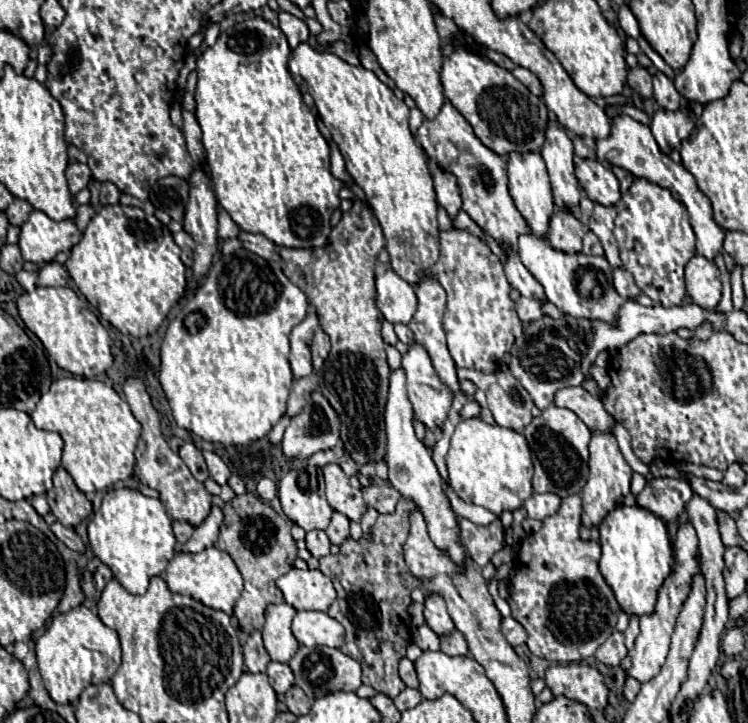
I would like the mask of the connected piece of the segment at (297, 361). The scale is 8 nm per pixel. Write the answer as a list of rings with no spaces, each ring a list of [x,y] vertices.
[[[310,312],[290,334],[290,366],[294,378],[304,378],[312,374],[312,356],[310,356],[310,344],[314,338],[314,332],[318,328],[318,316]]]

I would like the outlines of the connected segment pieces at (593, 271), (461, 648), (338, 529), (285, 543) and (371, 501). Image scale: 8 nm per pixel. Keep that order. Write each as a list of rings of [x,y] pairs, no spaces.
[[[524,234],[518,238],[518,256],[528,268],[528,272],[544,286],[548,302],[560,308],[564,314],[574,318],[602,320],[610,326],[616,326],[618,310],[626,302],[620,298],[612,286],[612,270],[606,258],[586,256],[586,254],[564,254],[554,250],[548,240],[542,240],[534,234]]]
[[[454,630],[450,636],[446,636],[446,638],[440,638],[440,642],[442,642],[442,652],[444,654],[448,654],[448,656],[470,656],[470,650],[468,650],[468,644],[466,644],[466,640],[464,640],[464,636],[458,632],[458,630]]]
[[[334,512],[332,514],[332,520],[330,520],[330,526],[326,528],[326,534],[330,538],[332,544],[342,544],[346,538],[348,538],[348,518],[344,518],[344,514],[340,512]]]
[[[250,492],[236,496],[224,506],[224,522],[214,546],[230,554],[244,578],[244,592],[234,606],[234,616],[246,634],[262,630],[266,606],[284,602],[284,596],[276,586],[276,578],[292,570],[296,560],[296,544],[290,536],[290,526],[292,522],[288,518],[284,520],[284,516],[280,516],[270,504]]]
[[[390,484],[362,488],[362,494],[364,494],[366,504],[376,508],[380,514],[392,514],[396,510],[398,500],[400,500],[400,492],[394,490]]]

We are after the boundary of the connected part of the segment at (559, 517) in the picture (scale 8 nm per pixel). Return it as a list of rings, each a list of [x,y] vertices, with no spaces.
[[[580,496],[562,500],[558,512],[542,520],[542,528],[524,538],[508,604],[512,618],[518,620],[528,634],[528,648],[534,656],[550,662],[580,662],[594,656],[596,648],[616,630],[620,606],[604,582],[598,560],[600,546],[580,540]]]

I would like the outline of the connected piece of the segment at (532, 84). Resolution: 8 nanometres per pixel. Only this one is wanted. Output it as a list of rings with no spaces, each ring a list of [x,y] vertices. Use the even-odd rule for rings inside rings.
[[[514,68],[512,70],[512,76],[514,78],[518,78],[532,94],[536,94],[536,96],[540,96],[542,94],[542,84],[540,84],[540,80],[530,72],[530,70],[526,70],[526,68]]]

